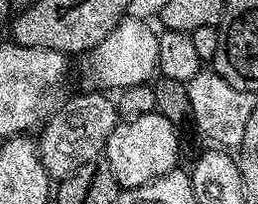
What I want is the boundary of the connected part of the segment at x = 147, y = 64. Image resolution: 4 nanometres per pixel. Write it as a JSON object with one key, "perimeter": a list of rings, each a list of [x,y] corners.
{"perimeter":[[[126,17],[120,22],[101,44],[87,51],[78,59],[79,74],[83,77],[84,87],[99,92],[120,92],[131,86],[150,83],[159,68],[159,34],[154,25],[136,18]]]}

